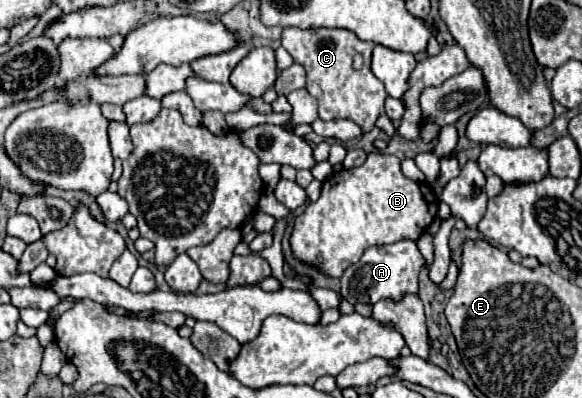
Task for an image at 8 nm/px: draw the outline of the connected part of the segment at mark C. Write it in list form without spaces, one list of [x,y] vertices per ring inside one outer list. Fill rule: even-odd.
[[[294,29],[282,31],[282,47],[292,55],[294,63],[306,69],[306,89],[318,99],[318,117],[324,121],[350,119],[360,125],[362,133],[376,127],[376,119],[384,113],[384,99],[388,97],[384,85],[370,71],[370,55],[374,43],[354,37],[348,29]],[[360,53],[364,59],[362,69],[352,67],[354,55]]]

